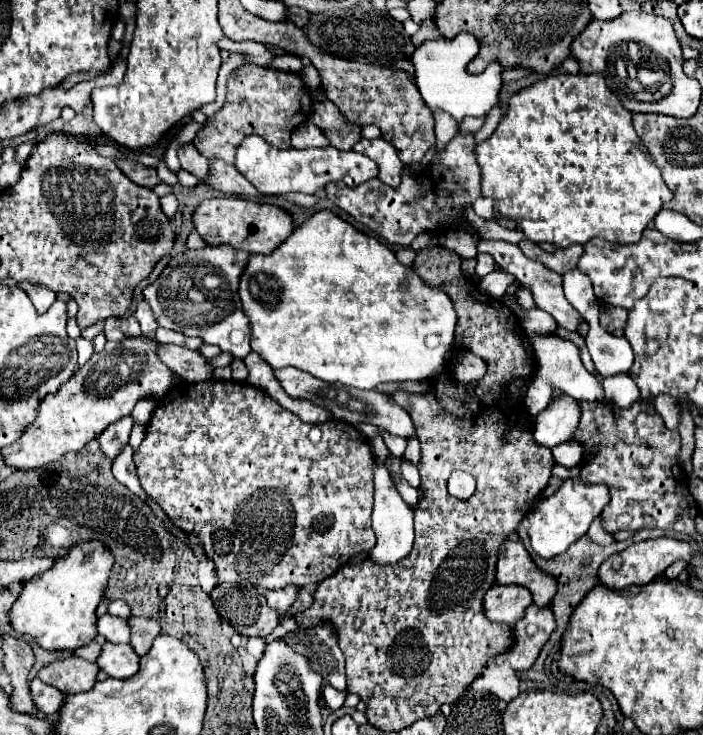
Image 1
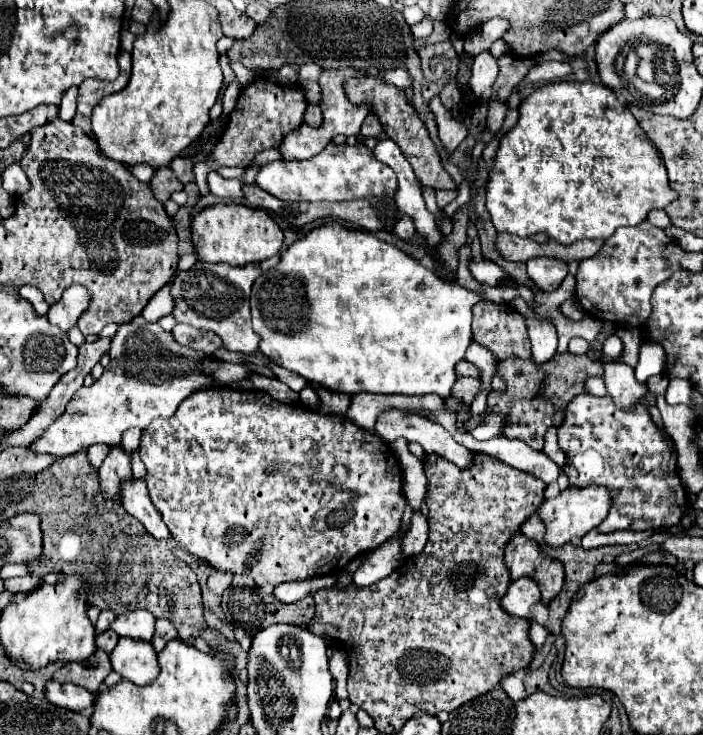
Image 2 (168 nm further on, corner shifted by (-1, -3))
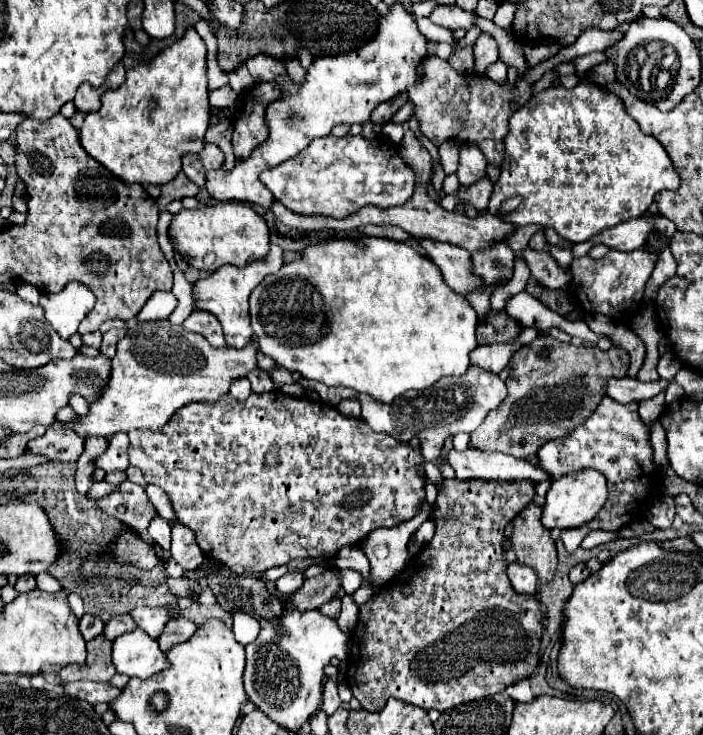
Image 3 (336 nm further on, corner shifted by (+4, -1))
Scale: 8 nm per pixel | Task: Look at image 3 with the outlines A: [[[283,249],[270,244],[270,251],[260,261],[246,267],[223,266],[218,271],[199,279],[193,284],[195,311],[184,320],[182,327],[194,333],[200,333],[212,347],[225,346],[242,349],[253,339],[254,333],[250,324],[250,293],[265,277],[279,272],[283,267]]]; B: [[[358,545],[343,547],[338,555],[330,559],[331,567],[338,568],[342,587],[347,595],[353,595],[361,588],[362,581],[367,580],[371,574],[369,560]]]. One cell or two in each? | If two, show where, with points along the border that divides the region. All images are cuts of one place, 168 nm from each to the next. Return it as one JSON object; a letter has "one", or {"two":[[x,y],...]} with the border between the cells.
{"A":{"two":[[195,308],[207,310],[215,316],[221,325],[227,345]]},"B":{"two":[[338,568],[356,570],[363,579]]}}

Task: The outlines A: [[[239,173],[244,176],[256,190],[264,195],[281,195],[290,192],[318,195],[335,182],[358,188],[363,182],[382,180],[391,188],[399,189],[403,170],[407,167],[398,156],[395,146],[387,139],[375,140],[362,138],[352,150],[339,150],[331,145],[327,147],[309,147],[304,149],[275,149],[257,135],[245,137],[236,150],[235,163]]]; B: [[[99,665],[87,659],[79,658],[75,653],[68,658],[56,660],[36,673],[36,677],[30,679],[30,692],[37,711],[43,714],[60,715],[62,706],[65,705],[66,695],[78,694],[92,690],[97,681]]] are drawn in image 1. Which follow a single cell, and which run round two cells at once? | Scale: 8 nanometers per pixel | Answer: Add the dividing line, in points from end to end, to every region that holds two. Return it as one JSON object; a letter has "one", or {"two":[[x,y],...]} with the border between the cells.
{"A":{"two":[[352,149],[363,153],[375,162],[378,166],[378,178]]},"B":{"two":[[36,677],[54,685],[66,694]]}}

